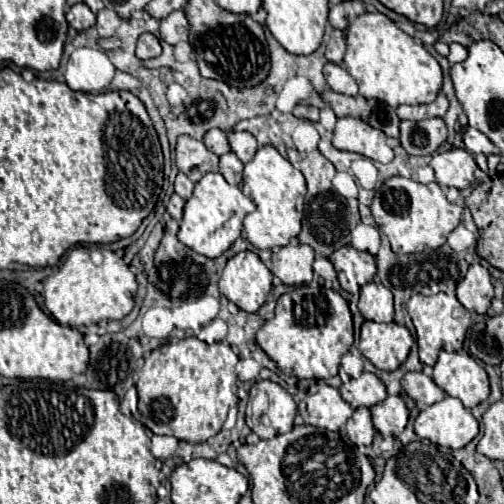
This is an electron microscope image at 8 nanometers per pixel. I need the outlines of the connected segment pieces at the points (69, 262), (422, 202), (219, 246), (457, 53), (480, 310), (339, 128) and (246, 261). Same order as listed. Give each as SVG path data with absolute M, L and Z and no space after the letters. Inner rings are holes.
M78 246L68 252L64 264L42 280L44 304L62 326L88 326L98 320L120 320L134 308L136 278L128 264L102 246Z
M392 176L374 194L370 206L378 228L388 236L396 254L410 254L422 250L436 250L448 238L448 234L460 224L462 208L448 202L442 188L436 182L420 184L410 178Z
M218 172L206 174L202 180L196 182L192 196L186 200L178 240L206 258L218 258L234 244L236 238L240 238L242 220L254 210L256 204L248 196L244 196L238 186L230 186Z
M452 43L450 46L450 52L447 57L450 65L454 65L456 63L463 62L467 56L467 49L458 43Z
M480 264L470 266L462 282L458 282L456 296L466 310L476 312L476 314L486 314L490 308L490 300L494 298L492 278L488 270Z
M338 118L332 144L338 150L356 152L384 164L394 158L392 148L386 144L386 134L382 134L382 130L372 128L360 118Z
M240 252L228 260L220 276L220 292L246 312L256 312L272 290L272 272L254 252Z

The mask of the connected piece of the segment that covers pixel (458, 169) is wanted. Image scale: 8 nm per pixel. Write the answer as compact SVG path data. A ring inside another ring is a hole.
M448 150L434 154L430 166L436 172L436 182L442 188L454 186L458 190L464 190L476 182L474 178L476 162L472 154L468 154L466 150Z

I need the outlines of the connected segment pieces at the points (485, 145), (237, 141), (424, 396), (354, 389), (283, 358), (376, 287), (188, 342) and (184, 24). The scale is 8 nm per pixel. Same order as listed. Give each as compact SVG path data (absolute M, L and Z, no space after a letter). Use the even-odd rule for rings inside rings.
M470 126L464 128L462 142L464 142L466 150L472 154L498 154L498 148L480 130L470 128Z
M230 132L228 134L228 142L232 152L242 160L242 162L250 162L258 150L256 138L250 132Z
M406 372L402 378L402 388L414 402L424 402L428 406L440 402L446 396L444 390L438 388L434 380L422 372Z
M364 372L360 378L352 378L350 382L342 384L340 392L344 392L342 398L352 408L358 408L358 406L370 408L374 404L380 404L386 398L384 384L374 374L368 374L368 372Z
M298 286L278 298L274 318L268 320L256 334L258 346L276 362L276 366L296 378L330 378L338 374L340 358L352 346L352 316L348 310L348 302L336 292L326 288L312 288L312 286Z
M378 280L368 282L360 288L358 310L366 320L372 322L392 322L394 320L394 302L392 292L382 286Z
M194 336L168 342L150 352L138 370L138 412L154 434L172 434L186 442L206 442L216 436L230 406L238 402L234 366L238 356L226 342L204 344Z
M182 10L170 12L162 22L160 22L160 36L168 44L178 44L182 40L188 40L188 20Z

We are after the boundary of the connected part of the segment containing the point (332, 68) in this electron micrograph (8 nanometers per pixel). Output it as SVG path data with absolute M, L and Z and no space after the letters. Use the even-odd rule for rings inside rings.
M326 62L326 66L324 66L324 76L326 76L328 86L330 86L334 92L340 92L340 94L346 94L346 96L356 96L356 94L358 94L358 86L356 86L354 78L352 78L340 64Z

